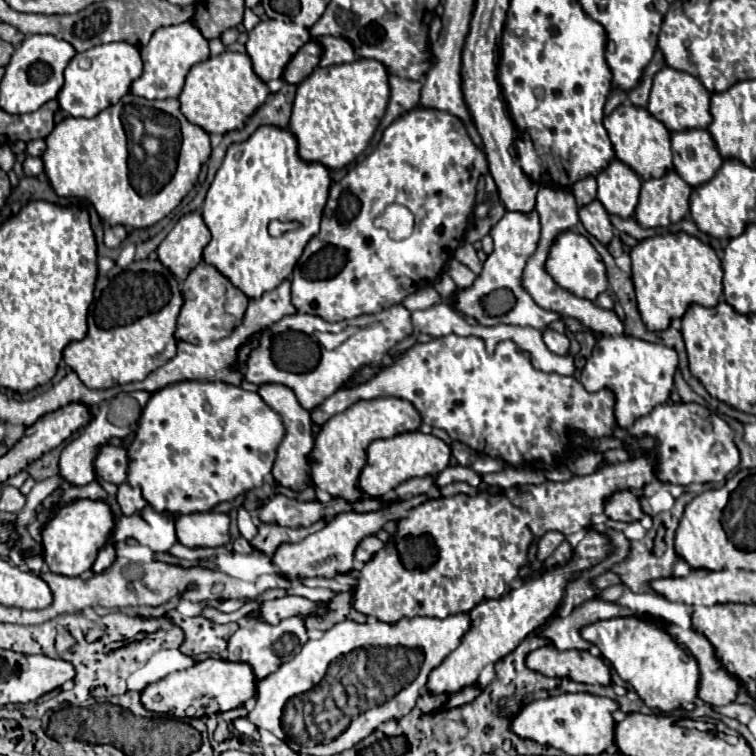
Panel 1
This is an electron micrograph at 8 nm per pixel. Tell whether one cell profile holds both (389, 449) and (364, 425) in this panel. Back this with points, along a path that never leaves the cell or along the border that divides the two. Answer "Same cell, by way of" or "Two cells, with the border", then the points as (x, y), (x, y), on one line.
Two cells, with the border (364, 495), (358, 489), (357, 482), (359, 474), (366, 464), (367, 448), (375, 440), (394, 438), (399, 434), (419, 431)

